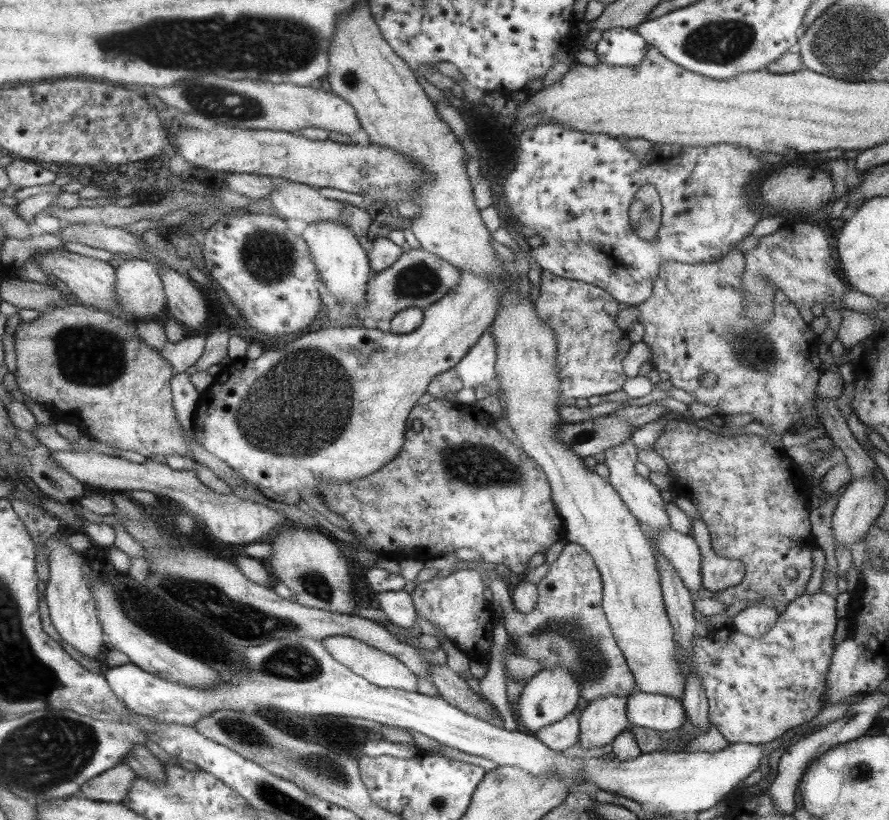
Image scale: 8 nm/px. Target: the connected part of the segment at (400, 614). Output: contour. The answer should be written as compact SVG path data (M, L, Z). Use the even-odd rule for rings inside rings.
M406 590L377 593L376 598L386 615L395 625L410 628L419 624L418 613L411 597Z

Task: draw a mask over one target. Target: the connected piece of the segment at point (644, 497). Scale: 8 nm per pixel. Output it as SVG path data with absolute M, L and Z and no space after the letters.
M631 438L622 445L614 448L608 448L604 451L605 461L609 470L610 485L618 491L622 497L626 507L632 512L632 515L639 521L639 523L654 530L666 530L669 527L670 518L666 513L665 500L662 499L660 489L656 487L650 479L642 477L636 473L634 464L638 462L638 450L632 443Z

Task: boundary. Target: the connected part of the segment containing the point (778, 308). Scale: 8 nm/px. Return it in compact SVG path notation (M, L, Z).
M738 247L728 252L726 256L722 256L720 260L712 262L686 264L673 260L664 261L664 263L660 265L659 276L656 282L654 282L653 295L650 296L648 300L642 302L642 304L636 305L638 311L640 311L637 320L644 326L645 333L643 341L652 349L652 368L658 370L660 373L667 372L670 375L669 380L672 381L674 387L691 393L696 397L696 401L700 403L718 408L718 420L727 414L752 414L752 421L762 424L766 429L773 431L782 439L782 436L788 433L789 429L794 427L796 421L800 420L800 418L803 419L803 422L805 422L804 425L807 426L806 420L799 409L802 406L807 406L812 403L819 377L824 372L824 366L818 352L819 339L816 334L812 332L810 324L800 316L799 308L796 304L794 304L788 296L784 296L784 293L780 290L776 292L776 306L774 304L772 318L770 318L768 322L758 322L758 324L756 324L750 316L746 316L746 304L744 304L744 297L746 296L744 296L744 284L742 284L744 269L745 254L740 252Z

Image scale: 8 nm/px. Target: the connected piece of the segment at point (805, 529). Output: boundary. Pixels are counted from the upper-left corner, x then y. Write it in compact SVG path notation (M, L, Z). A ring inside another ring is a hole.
M679 417L668 425L656 440L653 449L676 473L670 490L677 496L691 499L696 509L702 513L702 521L707 524L714 551L720 556L740 560L745 566L742 582L722 591L715 591L712 599L726 606L744 600L749 605L774 607L778 614L782 614L788 604L805 593L806 583L815 566L812 551L816 541L812 534L808 507L811 493L808 491L808 479L803 468L758 434L724 437L698 428L695 422L681 418L679 420ZM787 568L794 568L798 577L788 579Z

